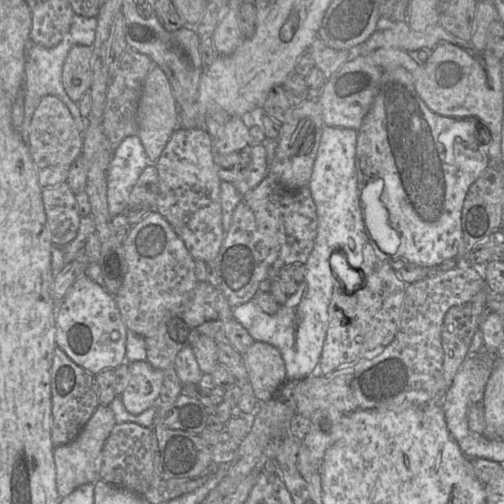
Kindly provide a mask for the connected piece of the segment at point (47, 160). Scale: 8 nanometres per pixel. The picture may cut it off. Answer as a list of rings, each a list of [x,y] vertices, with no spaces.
[[[44,96],[38,104],[30,124],[29,151],[35,164],[38,182],[42,188],[67,181],[68,173],[75,159],[82,154],[83,135],[78,131],[67,106],[57,97]]]

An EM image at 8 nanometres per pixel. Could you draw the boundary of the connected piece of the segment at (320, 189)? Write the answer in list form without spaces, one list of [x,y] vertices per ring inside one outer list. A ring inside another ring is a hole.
[[[324,125],[320,139],[317,156],[314,161],[312,174],[308,183],[312,199],[316,206],[317,235],[313,249],[305,264],[305,276],[298,290],[288,296],[286,302],[280,305],[278,311],[269,315],[263,312],[257,304],[251,300],[232,309],[235,318],[250,334],[254,341],[267,342],[276,347],[284,361],[286,380],[303,380],[311,376],[318,368],[321,352],[328,328],[328,306],[335,289],[339,288],[339,280],[330,267],[330,256],[334,251],[342,251],[346,255],[349,266],[360,272],[359,283],[363,277],[360,266],[363,261],[363,247],[370,242],[363,220],[363,210],[357,187],[357,171],[355,167],[355,155],[358,132],[349,128],[338,128]]]

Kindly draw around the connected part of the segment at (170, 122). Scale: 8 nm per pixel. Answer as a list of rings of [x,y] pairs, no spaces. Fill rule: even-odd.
[[[153,65],[142,87],[137,111],[138,136],[151,162],[156,162],[174,130],[179,127],[179,107],[165,72]]]

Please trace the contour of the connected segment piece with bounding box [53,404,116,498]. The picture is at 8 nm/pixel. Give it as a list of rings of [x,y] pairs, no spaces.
[[[100,404],[73,441],[54,448],[56,487],[62,498],[72,493],[79,486],[87,483],[95,483],[100,479],[100,456],[105,441],[115,425],[116,420],[111,407]]]

